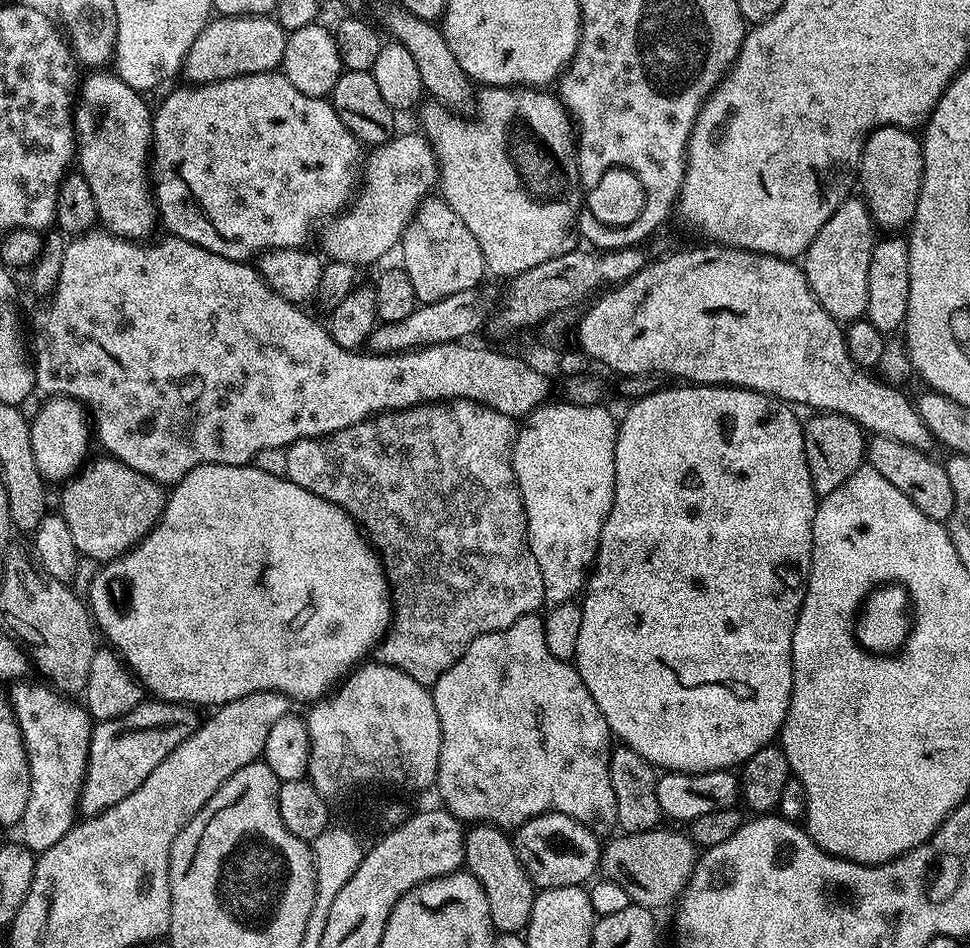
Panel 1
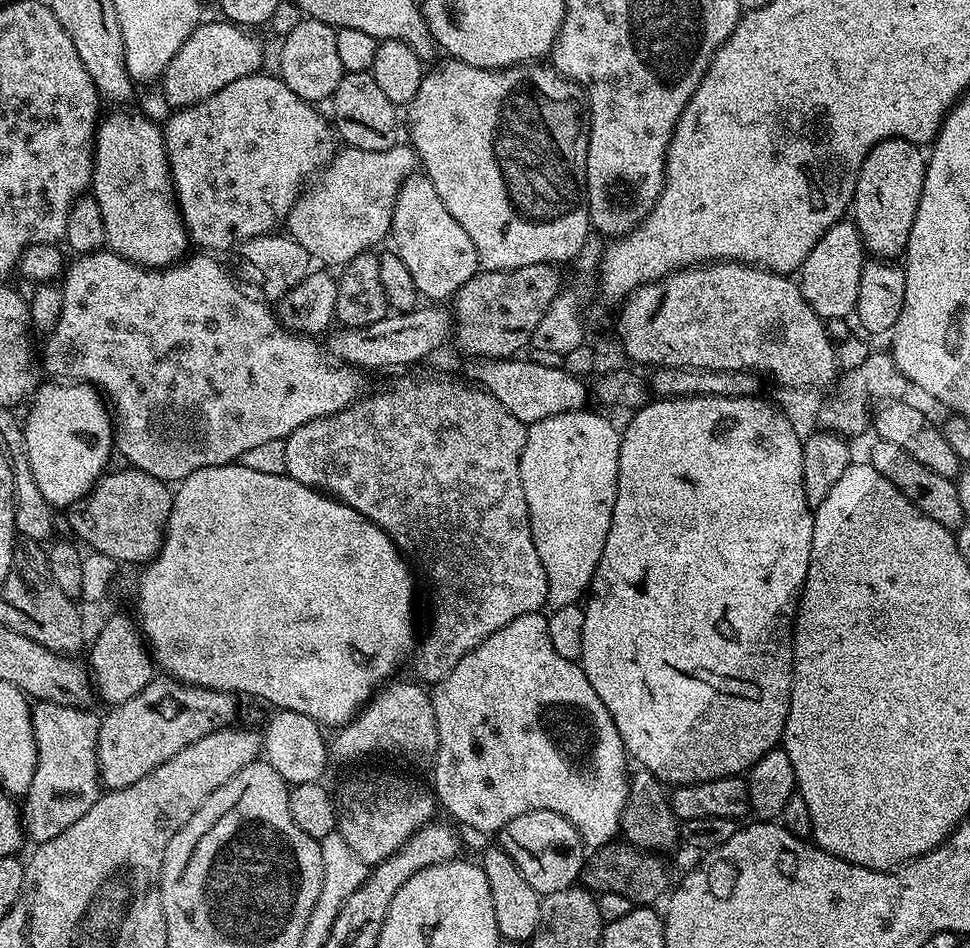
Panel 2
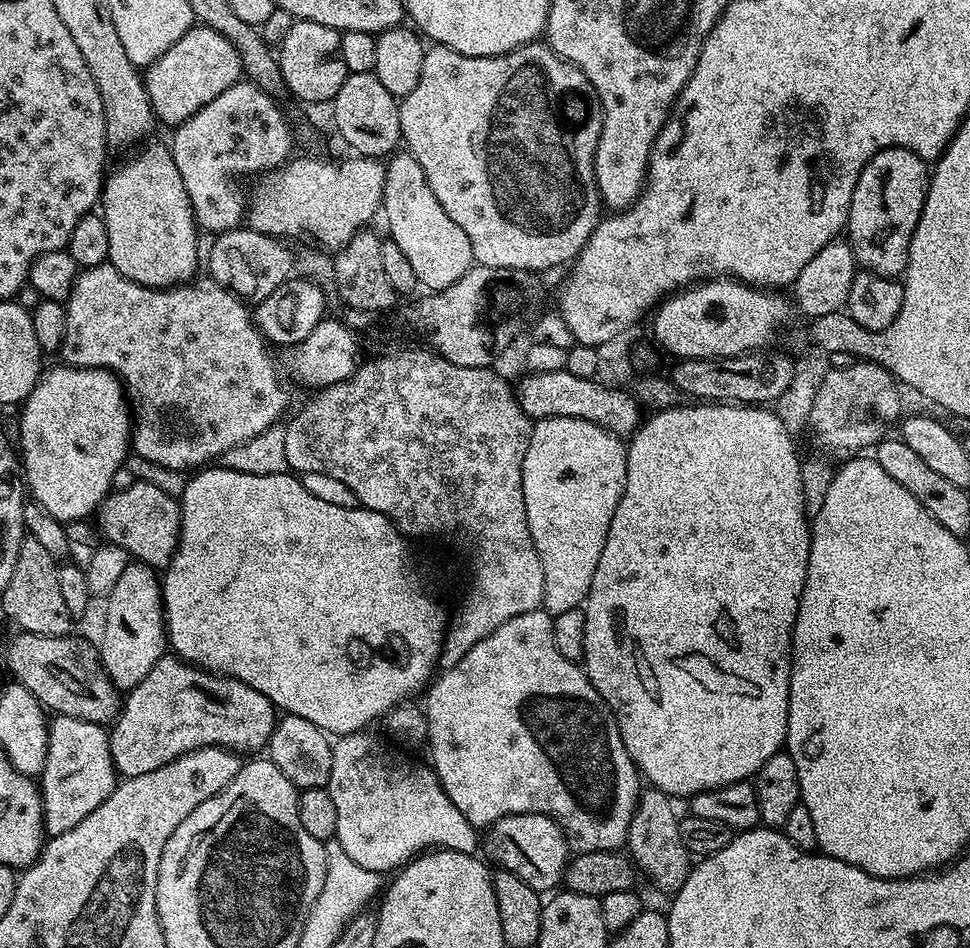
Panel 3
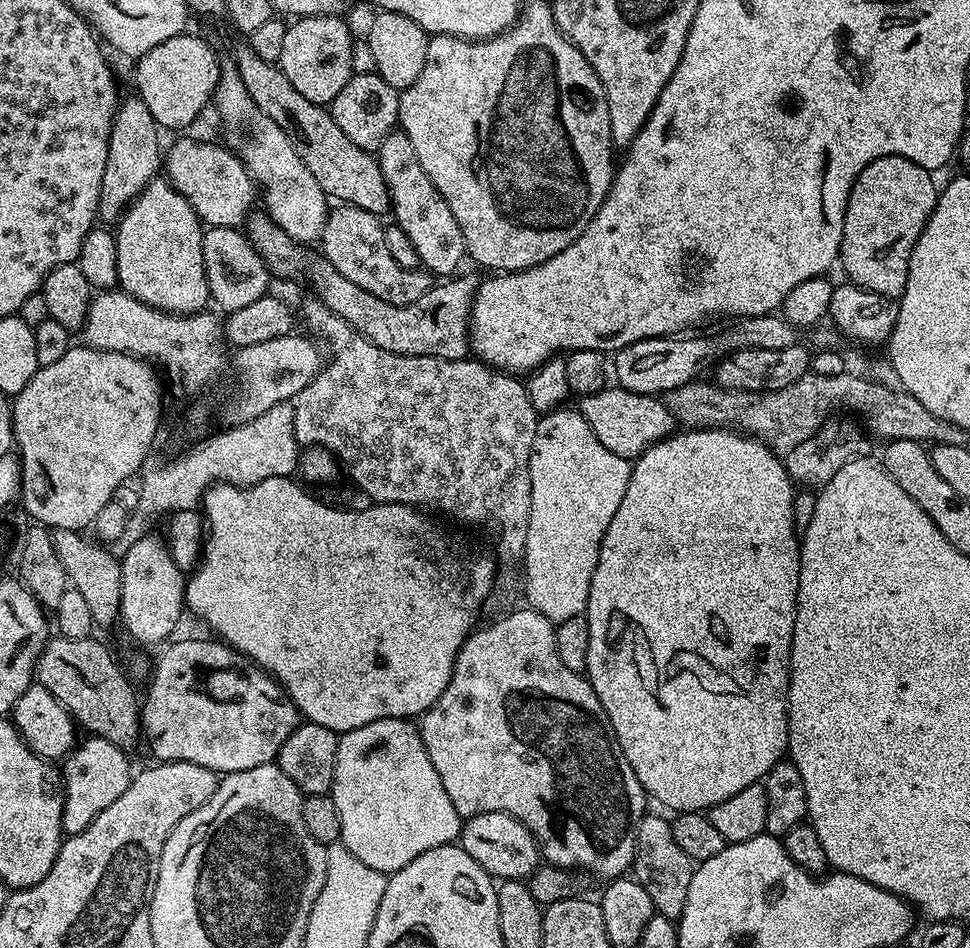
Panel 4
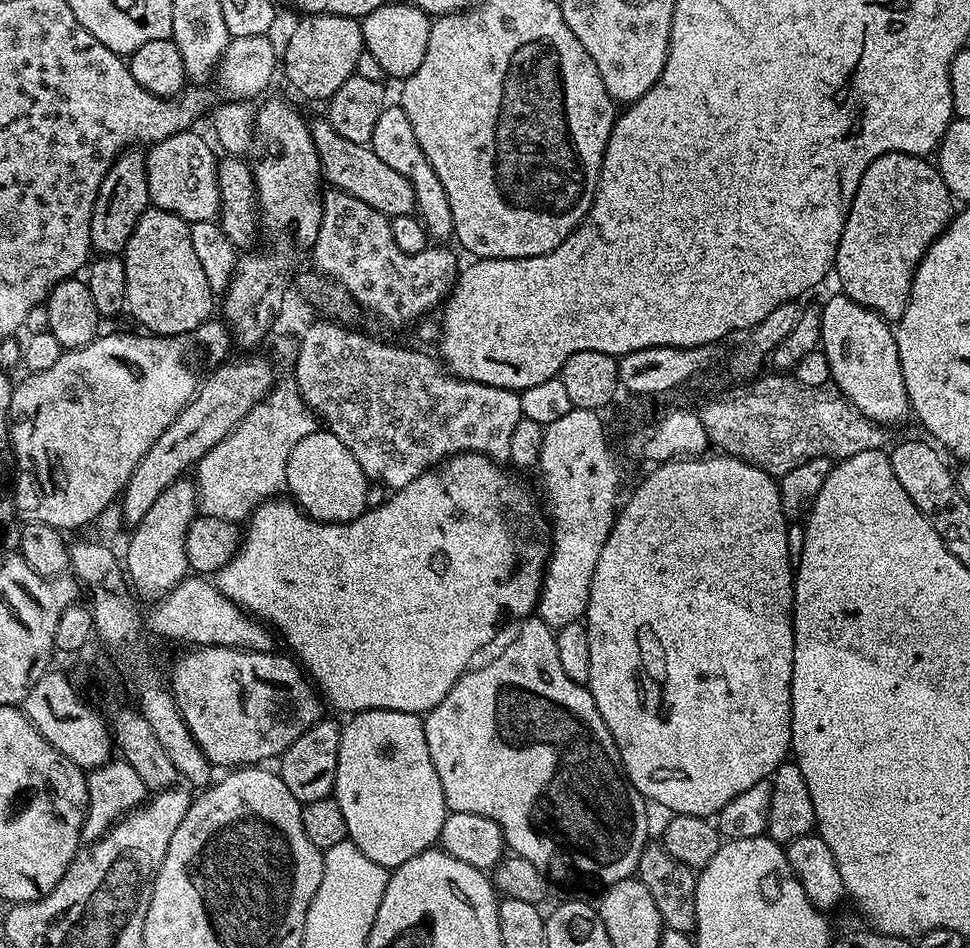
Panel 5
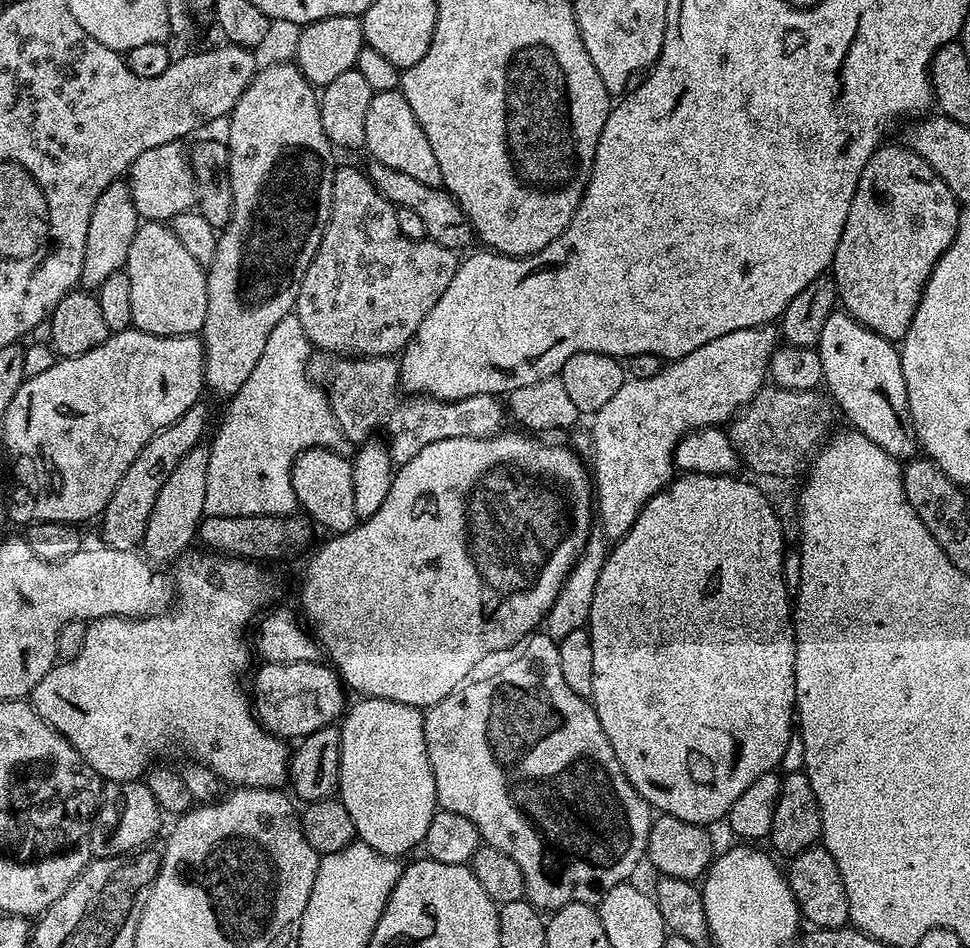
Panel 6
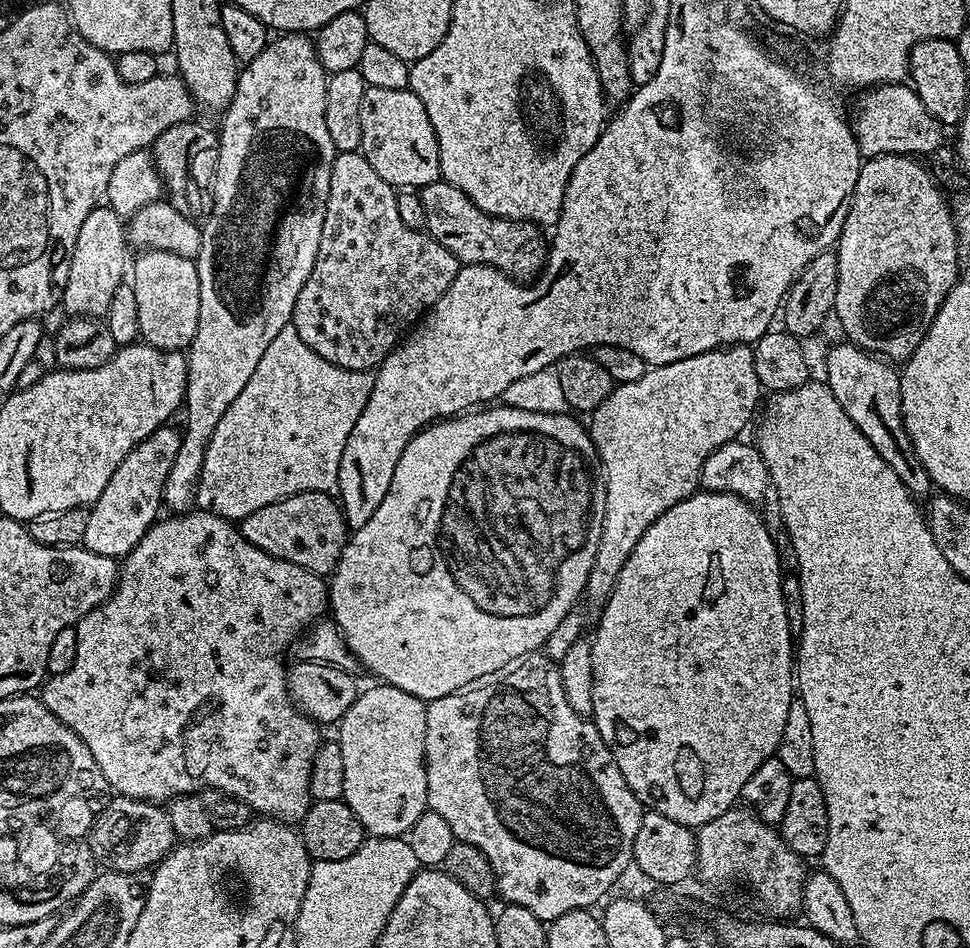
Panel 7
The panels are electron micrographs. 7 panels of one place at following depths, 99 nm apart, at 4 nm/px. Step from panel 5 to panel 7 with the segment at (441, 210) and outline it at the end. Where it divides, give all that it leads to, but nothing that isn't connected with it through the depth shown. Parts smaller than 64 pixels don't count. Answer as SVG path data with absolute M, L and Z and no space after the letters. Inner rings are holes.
M365 87L359 151L374 166L378 178L397 190L419 190L441 179L438 138L434 126L430 126L430 114L426 114L422 98L409 87L402 90Z

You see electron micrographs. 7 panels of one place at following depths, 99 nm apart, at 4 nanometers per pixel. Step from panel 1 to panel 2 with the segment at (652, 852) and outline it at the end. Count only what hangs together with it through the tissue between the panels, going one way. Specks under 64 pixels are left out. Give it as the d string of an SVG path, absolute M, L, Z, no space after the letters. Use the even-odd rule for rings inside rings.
M627 842L604 844L585 859L582 884L596 894L613 892L630 898L633 905L652 906L657 903L655 900L660 895L663 897L670 888L668 868L660 860L663 859L659 855L645 852L635 844Z

